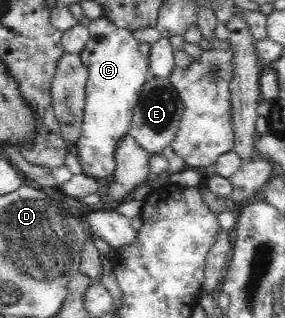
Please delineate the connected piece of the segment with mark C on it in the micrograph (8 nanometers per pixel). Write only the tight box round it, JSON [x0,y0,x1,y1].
[75,16,149,179]

